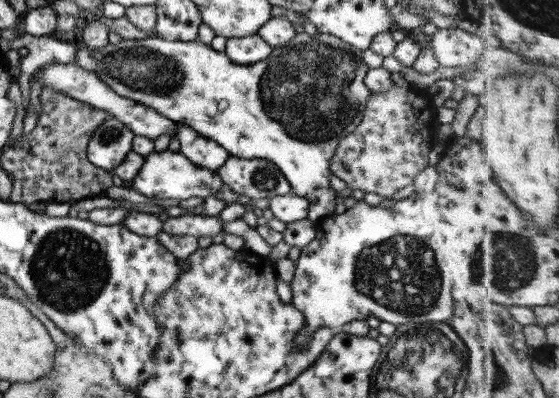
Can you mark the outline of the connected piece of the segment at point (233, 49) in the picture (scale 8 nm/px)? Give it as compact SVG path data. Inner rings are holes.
M258 37L229 38L225 43L224 55L235 65L251 65L265 59L272 48Z

